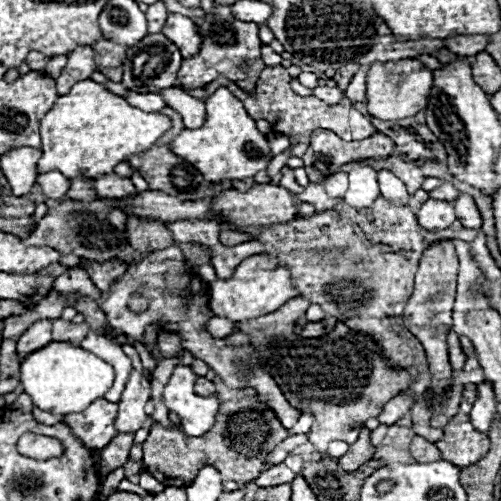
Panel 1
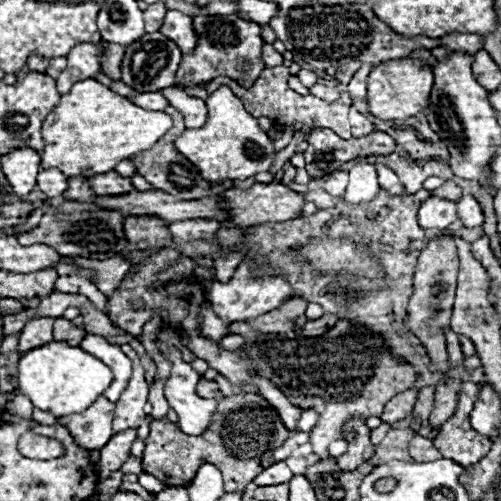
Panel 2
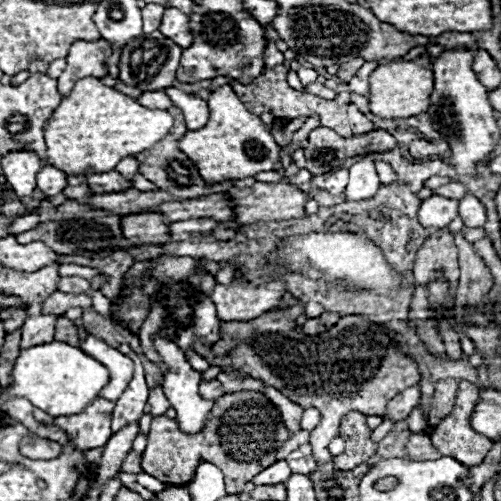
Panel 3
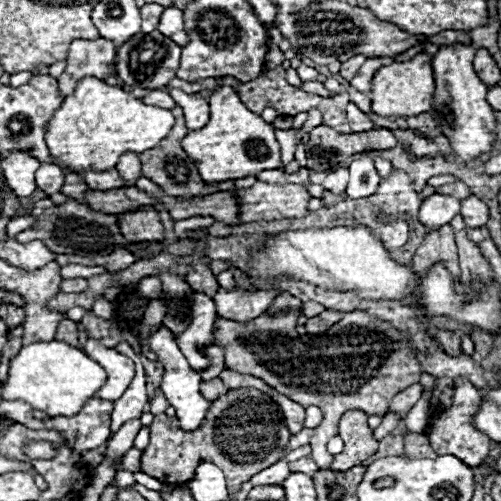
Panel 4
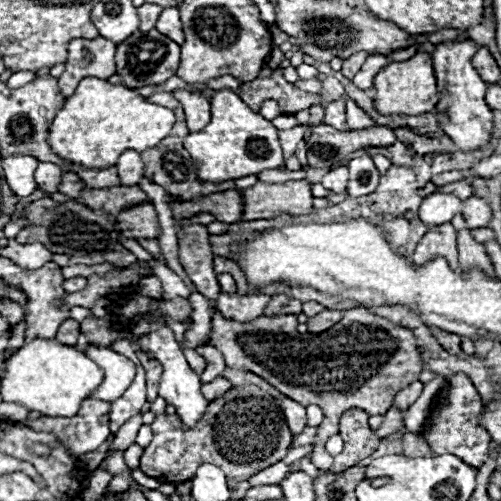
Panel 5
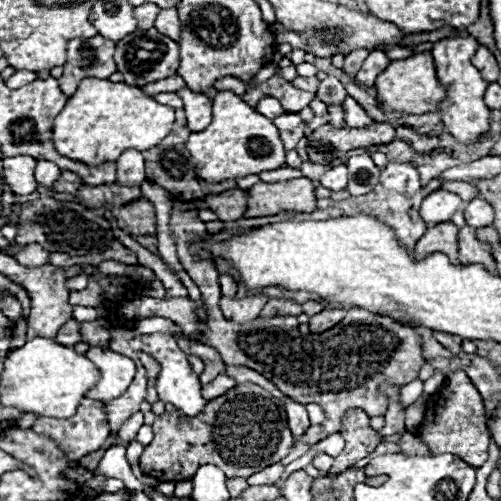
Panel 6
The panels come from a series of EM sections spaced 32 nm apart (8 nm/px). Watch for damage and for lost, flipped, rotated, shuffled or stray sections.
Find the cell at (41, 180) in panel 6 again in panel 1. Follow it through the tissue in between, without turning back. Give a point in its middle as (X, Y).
(54, 184)

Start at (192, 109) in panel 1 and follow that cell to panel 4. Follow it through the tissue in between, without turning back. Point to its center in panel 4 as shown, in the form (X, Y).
(197, 110)

